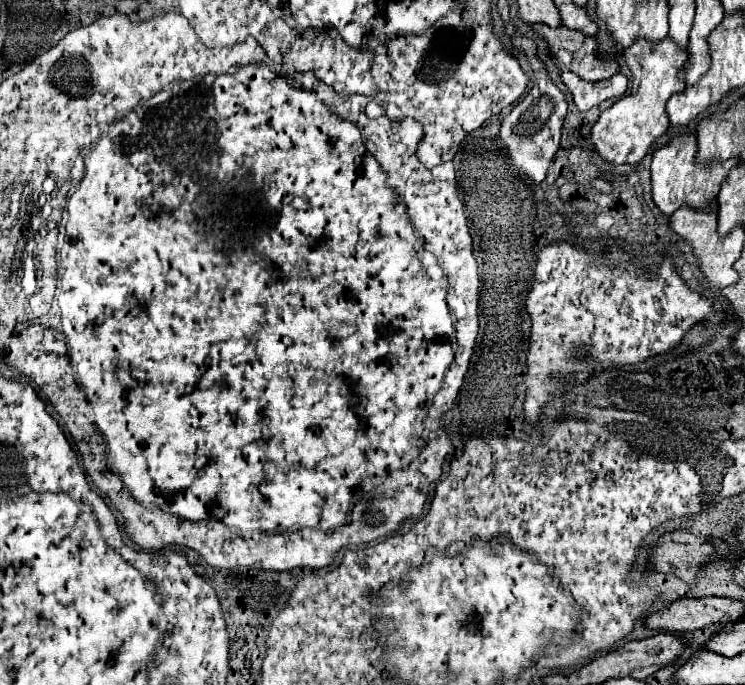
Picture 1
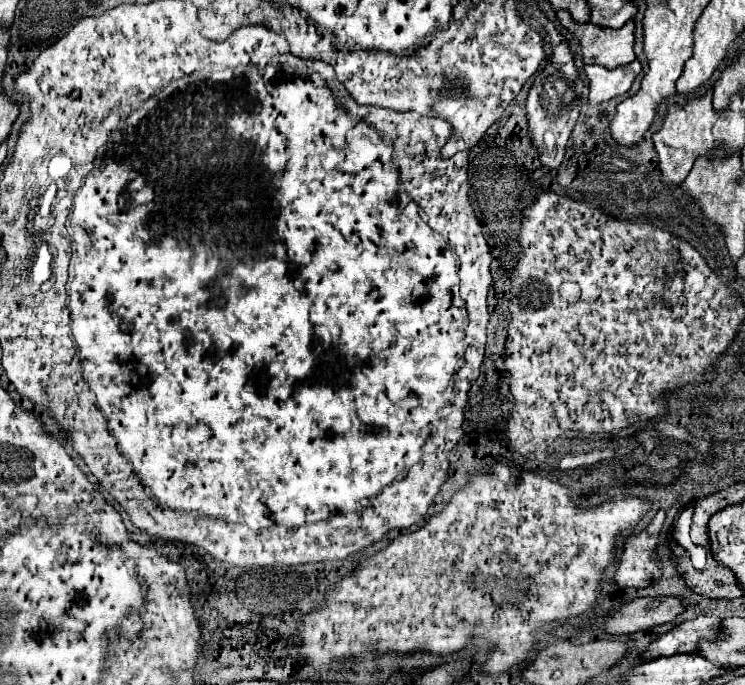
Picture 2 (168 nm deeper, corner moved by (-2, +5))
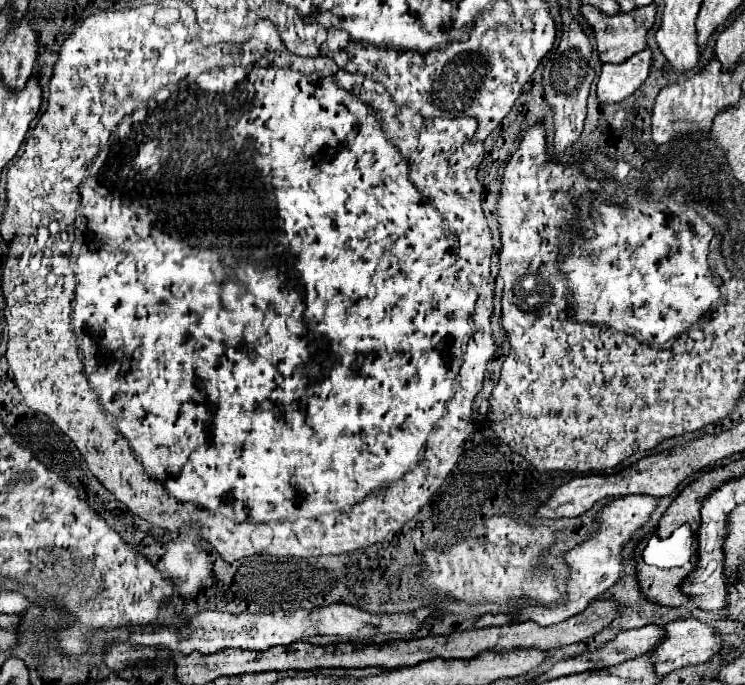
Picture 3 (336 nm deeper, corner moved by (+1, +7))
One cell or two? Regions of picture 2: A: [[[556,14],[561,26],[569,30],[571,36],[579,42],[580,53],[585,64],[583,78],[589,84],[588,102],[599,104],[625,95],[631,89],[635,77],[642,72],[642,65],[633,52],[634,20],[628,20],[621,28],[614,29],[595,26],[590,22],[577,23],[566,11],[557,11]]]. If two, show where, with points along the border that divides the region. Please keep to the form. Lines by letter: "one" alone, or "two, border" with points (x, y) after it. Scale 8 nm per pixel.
A: two, border (635, 58), (629, 63), (624, 63), (612, 69), (607, 69), (598, 64), (585, 65)

